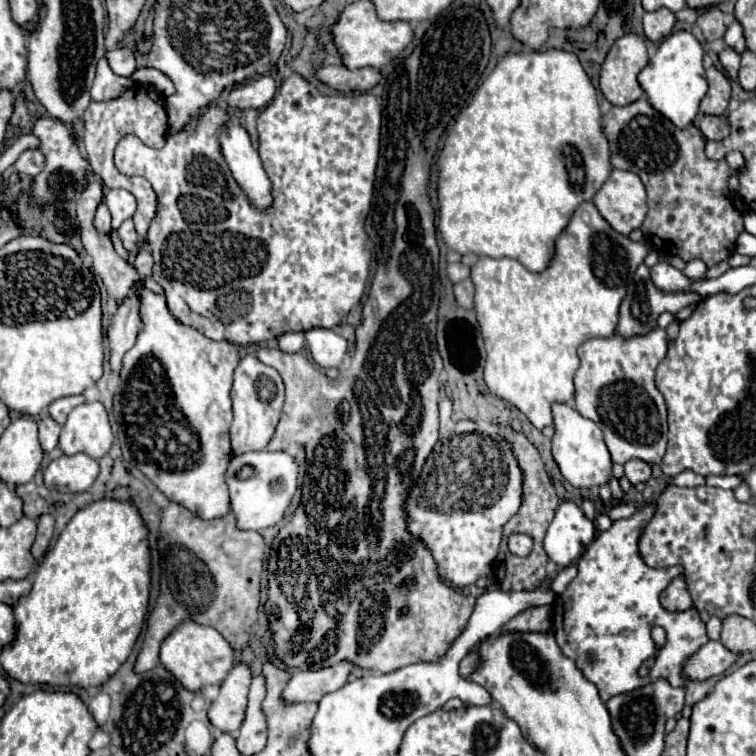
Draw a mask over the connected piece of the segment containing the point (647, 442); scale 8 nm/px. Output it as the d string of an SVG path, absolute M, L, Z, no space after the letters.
M653 328L645 336L625 340L617 332L609 338L591 338L579 346L581 366L575 374L575 408L593 420L605 434L613 462L625 464L631 458L659 464L667 448L667 410L653 376L667 354L667 332Z

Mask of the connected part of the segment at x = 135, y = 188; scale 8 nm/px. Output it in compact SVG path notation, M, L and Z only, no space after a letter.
M135 84L133 88L125 90L119 98L113 98L109 102L91 102L89 108L85 110L83 122L85 122L83 144L85 144L85 152L87 152L93 172L97 176L101 176L101 180L107 188L125 188L137 198L137 212L133 214L133 220L135 220L139 238L145 238L149 224L155 216L155 206L157 206L153 186L143 176L125 176L125 174L117 172L117 166L113 164L113 152L115 152L117 142L127 134L135 134L147 146L163 146L165 144L169 126L167 126L167 112L165 112L163 96L151 86Z

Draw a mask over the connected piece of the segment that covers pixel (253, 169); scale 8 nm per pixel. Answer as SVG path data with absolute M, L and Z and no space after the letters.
M241 124L225 126L219 132L219 144L237 184L247 192L249 200L257 208L267 208L271 204L271 182L261 166L259 154L253 148L247 130Z

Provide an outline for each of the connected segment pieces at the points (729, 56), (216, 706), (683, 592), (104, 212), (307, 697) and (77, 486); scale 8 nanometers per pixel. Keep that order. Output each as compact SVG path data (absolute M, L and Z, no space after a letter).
M725 46L725 48L719 52L719 62L721 62L721 66L725 68L727 76L729 76L731 80L737 80L737 72L739 72L741 54L737 54L733 48Z
M239 662L223 680L219 698L209 708L209 720L221 732L237 732L241 728L251 680L251 666L245 662Z
M683 574L673 578L671 584L665 588L665 592L661 592L661 604L667 610L687 610L687 608L691 608L693 600L689 596L689 590L687 590Z
M101 202L95 212L95 228L103 230L103 232L111 230L111 214L109 214L109 208L105 202Z
M349 660L321 670L295 670L283 698L287 702L319 702L325 694L339 690L353 670L355 664L349 664Z
M79 452L73 456L59 456L53 460L45 472L45 486L49 490L65 490L65 492L85 492L97 478L99 464L91 456Z

